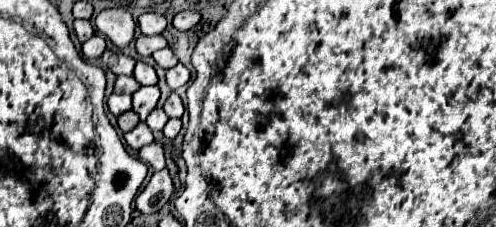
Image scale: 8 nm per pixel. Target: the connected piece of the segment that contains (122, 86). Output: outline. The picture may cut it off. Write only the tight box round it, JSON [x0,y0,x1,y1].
[114,77,140,93]

